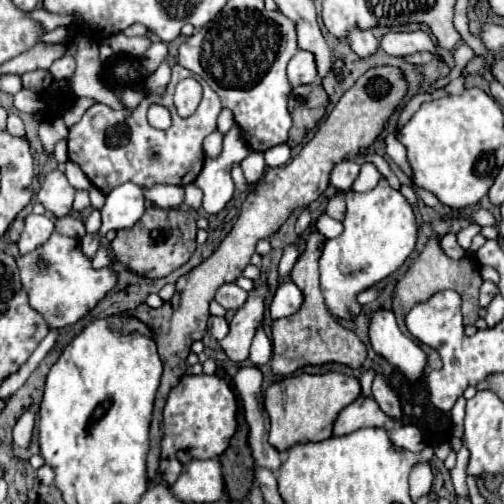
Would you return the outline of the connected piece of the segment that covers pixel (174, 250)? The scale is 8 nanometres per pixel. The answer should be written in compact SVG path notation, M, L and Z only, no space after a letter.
M147 207L143 217L133 227L117 231L117 237L111 241L111 249L121 265L129 267L139 275L157 279L169 275L171 271L175 271L191 259L195 251L195 235L197 225L195 219L189 217L189 213L177 209Z

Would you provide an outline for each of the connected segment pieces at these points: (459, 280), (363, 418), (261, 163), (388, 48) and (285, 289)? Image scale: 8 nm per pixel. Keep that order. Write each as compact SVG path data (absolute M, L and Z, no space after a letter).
M429 237L429 241L425 243L423 251L417 255L417 259L411 263L411 267L405 271L405 275L397 281L395 291L393 291L393 313L399 321L399 325L403 327L403 317L407 313L407 309L411 309L411 305L425 301L427 297L431 297L431 293L437 293L439 289L455 289L461 293L463 297L463 315L465 315L465 325L475 325L475 321L479 319L477 309L477 297L479 297L479 287L481 287L483 279L479 273L479 265L475 259L471 257L463 257L459 261L447 257L439 245L439 237Z
M359 395L351 405L347 405L347 409L343 409L343 413L339 413L333 435L341 437L363 427L383 427L391 431L395 427L395 419L385 415L373 397Z
M251 153L247 159L241 161L241 169L249 185L255 185L265 175L265 159L263 153Z
M407 31L407 33L387 33L381 39L381 49L393 57L407 57L417 51L435 53L433 41L425 31Z
M285 281L277 287L277 291L273 295L273 301L269 305L269 315L273 319L289 317L289 315L297 313L301 305L303 305L303 291L293 281Z

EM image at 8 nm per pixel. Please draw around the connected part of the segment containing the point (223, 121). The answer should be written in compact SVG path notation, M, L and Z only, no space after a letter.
M223 109L217 119L217 129L221 133L227 133L227 129L231 129L231 125L233 125L233 113L231 113L231 109Z

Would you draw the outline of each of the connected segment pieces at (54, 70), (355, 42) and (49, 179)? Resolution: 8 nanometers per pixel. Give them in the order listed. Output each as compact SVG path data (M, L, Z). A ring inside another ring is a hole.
M63 55L49 67L51 75L55 79L69 79L75 73L75 57L73 55Z
M355 29L351 31L351 37L347 37L351 49L359 55L359 57L371 57L377 53L379 49L379 41L373 37L371 31L361 31L361 29Z
M53 169L45 175L41 189L37 193L37 203L41 203L55 217L65 217L73 209L73 197L76 190L69 185L63 171Z

